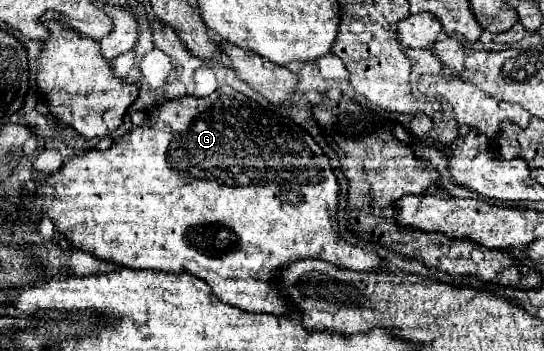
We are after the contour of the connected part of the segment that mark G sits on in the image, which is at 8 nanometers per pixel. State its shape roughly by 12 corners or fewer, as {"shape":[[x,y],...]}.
{"shape":[[162,101],[26,209],[72,247],[300,319],[272,275],[380,271],[306,129]]}

